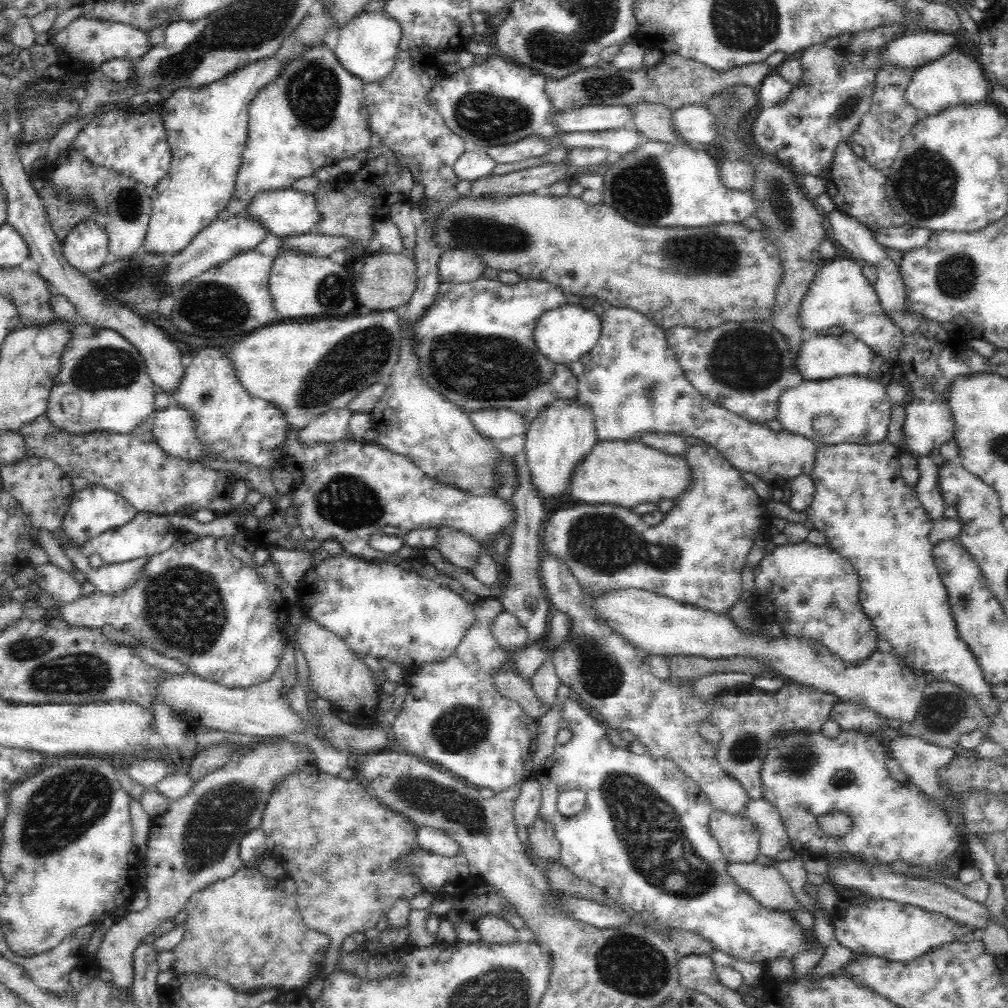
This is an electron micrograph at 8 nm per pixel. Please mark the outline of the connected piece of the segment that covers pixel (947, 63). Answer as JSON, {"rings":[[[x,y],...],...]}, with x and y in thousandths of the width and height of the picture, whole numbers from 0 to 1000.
{"rings":[[[954,49],[940,51],[936,57],[909,66],[905,79],[898,89],[898,96],[914,114],[926,114],[938,106],[958,102],[965,104],[982,98],[982,81],[975,74],[974,66],[960,57]]]}

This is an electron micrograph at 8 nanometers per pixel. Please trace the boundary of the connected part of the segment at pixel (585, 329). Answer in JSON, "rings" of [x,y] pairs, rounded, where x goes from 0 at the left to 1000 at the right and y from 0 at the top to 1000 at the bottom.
{"rings":[[[560,302],[556,306],[541,310],[535,315],[529,330],[530,342],[546,359],[564,362],[565,359],[571,359],[575,353],[585,350],[585,347],[593,341],[597,331],[596,314],[575,303]]]}

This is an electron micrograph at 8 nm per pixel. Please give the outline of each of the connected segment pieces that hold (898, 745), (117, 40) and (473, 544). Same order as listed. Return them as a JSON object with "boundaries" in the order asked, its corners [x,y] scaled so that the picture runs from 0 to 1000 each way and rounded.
{"boundaries":[[[[895,728],[880,737],[880,743],[881,752],[887,752],[891,755],[900,770],[900,776],[909,779],[922,791],[931,791],[938,798],[937,804],[941,804],[941,808],[944,808],[942,793],[938,791],[938,787],[931,778],[931,764],[939,760],[949,750],[946,743],[924,738],[911,730]]],[[[79,15],[62,31],[55,34],[50,44],[54,48],[58,44],[58,48],[63,54],[81,62],[83,67],[94,68],[97,68],[102,62],[121,57],[129,57],[134,63],[151,48],[143,31],[135,27],[119,22],[103,21],[103,19],[89,19],[83,15]]],[[[434,524],[432,545],[450,562],[466,566],[472,560],[478,541],[456,525]]]]}

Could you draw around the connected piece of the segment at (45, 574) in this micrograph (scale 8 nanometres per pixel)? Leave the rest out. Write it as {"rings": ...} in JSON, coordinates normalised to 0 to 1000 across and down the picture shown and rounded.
{"rings":[[[50,557],[35,563],[32,576],[50,589],[55,597],[70,598],[82,591],[80,579]]]}

